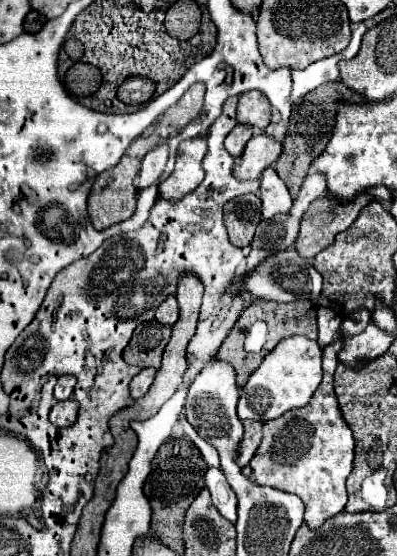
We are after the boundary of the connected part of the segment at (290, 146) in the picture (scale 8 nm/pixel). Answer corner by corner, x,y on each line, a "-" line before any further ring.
341,79
325,83
321,87
317,87
315,91
307,93
295,107
293,113
289,117
289,127
287,127
287,135
283,141
283,153
279,155
279,159
275,161
275,171
279,173
279,177
285,181
285,185
289,187
293,199
299,193
299,187
303,183
303,179
309,173
311,161
313,157
317,157
323,151
323,145
327,145
331,133
333,133
333,125
335,125
335,103
337,101
349,101
349,103
365,103
365,97
359,95
357,91
349,89

